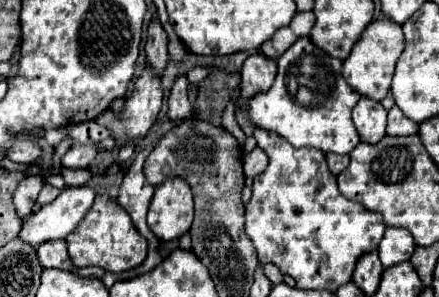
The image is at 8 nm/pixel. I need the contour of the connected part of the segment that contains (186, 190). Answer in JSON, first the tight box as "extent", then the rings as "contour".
{"extent":[147,178,193,240],"contour":[[[173,178],[155,188],[151,208],[147,214],[147,226],[163,240],[179,240],[189,232],[193,222],[193,194],[185,180]]]}

